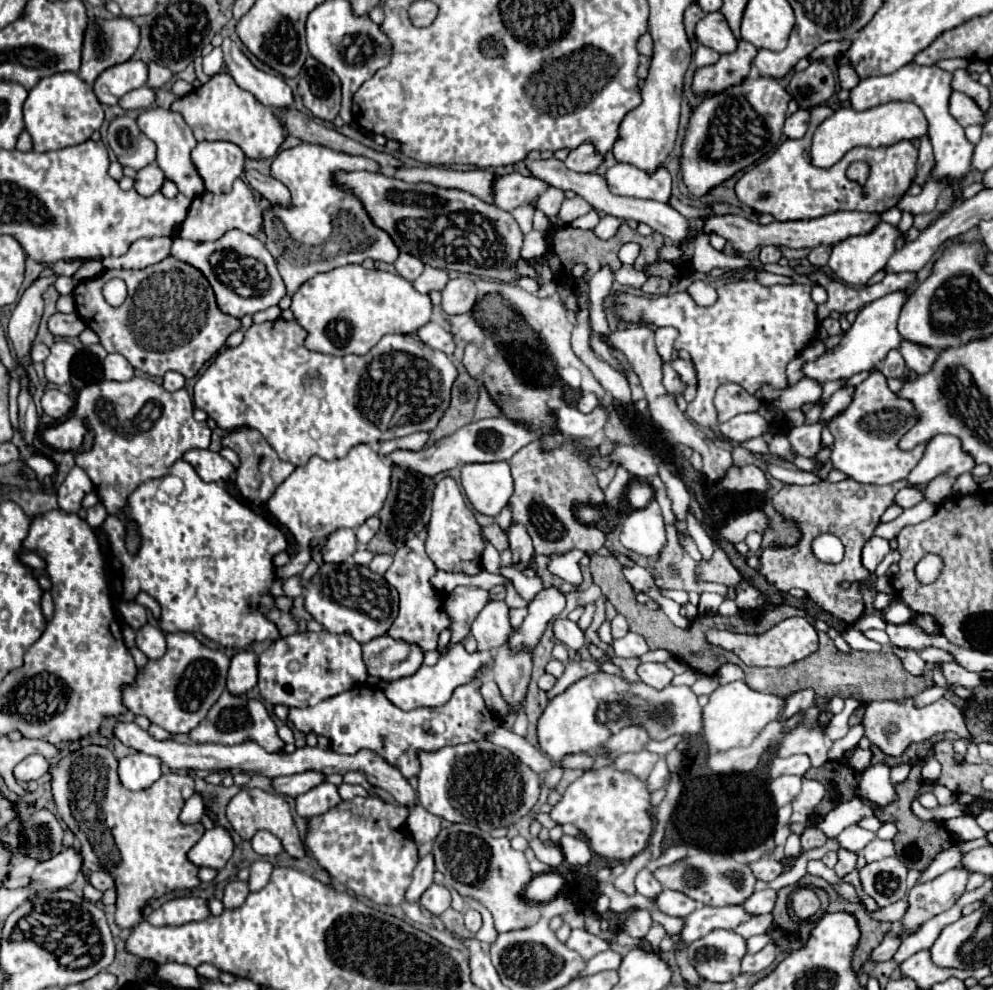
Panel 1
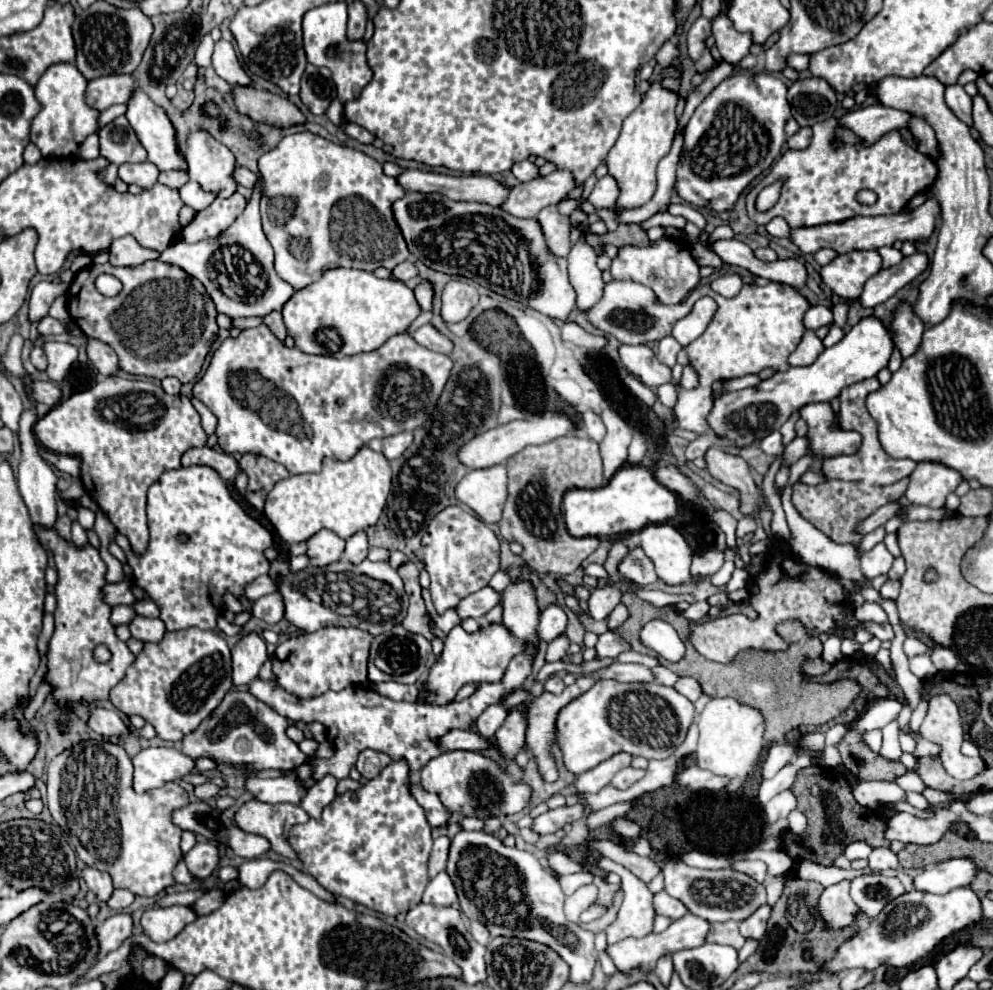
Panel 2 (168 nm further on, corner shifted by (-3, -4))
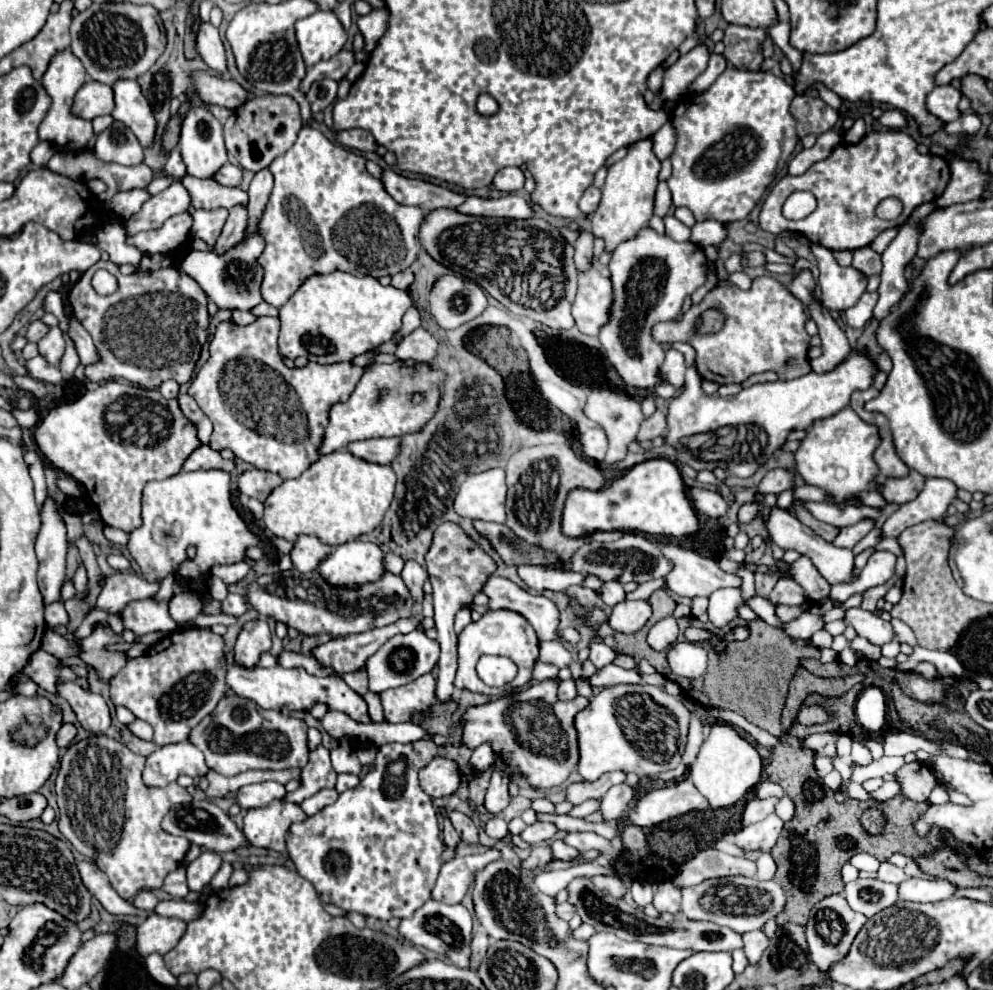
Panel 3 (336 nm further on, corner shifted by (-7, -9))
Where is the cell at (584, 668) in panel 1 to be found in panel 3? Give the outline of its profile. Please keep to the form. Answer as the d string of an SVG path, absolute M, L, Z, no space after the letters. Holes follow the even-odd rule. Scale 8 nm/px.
M548 679L548 681L528 687L524 691L504 695L498 701L470 707L464 713L464 743L472 749L478 747L480 743L490 743L496 753L508 751L508 753L512 753L512 761L510 761L512 769L516 773L520 773L532 787L538 787L538 789L556 787L568 779L568 775L574 771L574 767L578 763L578 737L576 737L576 729L574 729L574 715L578 711L582 711L586 705L588 705L588 699L582 695L574 697L572 701L560 701L554 693L554 681Z

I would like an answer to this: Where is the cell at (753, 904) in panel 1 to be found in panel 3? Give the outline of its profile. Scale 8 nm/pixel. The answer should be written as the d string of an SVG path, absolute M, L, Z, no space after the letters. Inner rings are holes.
M762 929L758 931L748 931L744 937L744 951L746 951L746 957L750 963L758 963L758 959L762 957L764 949L768 947L768 937Z

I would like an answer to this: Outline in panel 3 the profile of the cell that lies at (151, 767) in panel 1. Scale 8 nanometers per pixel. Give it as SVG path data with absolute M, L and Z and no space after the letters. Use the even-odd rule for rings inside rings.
M190 741L164 745L146 757L146 769L142 781L148 787L166 787L180 775L204 777L208 765L204 763L202 751L198 751Z

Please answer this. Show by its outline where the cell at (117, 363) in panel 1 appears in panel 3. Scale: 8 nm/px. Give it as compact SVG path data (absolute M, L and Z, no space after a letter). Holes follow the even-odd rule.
M70 305L64 307L64 313L66 313L66 317L70 319L70 331L68 331L68 333L70 333L76 349L78 349L80 361L82 361L84 365L94 365L94 363L98 363L98 351L96 351L96 347L94 347L88 331L86 331L86 329L78 323L78 319L72 315Z

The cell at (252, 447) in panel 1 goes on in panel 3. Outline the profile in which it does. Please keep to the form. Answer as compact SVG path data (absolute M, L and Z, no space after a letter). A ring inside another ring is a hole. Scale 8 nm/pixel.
M248 469L242 475L238 475L238 491L254 497L258 501L266 501L266 497L278 487L282 485L282 477L274 475L270 471L262 471L262 469Z

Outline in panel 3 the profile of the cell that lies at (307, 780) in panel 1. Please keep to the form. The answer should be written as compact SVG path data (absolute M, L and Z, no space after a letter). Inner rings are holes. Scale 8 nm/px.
M266 781L266 783L256 783L256 785L246 785L238 791L238 805L242 809L256 809L256 807L266 807L274 799L284 799L286 789L282 783L276 781Z

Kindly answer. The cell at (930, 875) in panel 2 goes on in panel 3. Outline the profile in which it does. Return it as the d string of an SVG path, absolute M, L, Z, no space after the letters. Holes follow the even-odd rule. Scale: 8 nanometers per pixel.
M934 877L906 879L900 885L900 899L916 901L916 903L934 903L934 901L952 897L956 889L958 887L954 887L952 883L946 883L946 879L934 879Z

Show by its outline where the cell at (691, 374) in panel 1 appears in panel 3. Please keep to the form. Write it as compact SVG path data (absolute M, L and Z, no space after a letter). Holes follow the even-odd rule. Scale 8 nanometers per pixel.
M844 407L832 417L818 419L808 427L808 435L800 443L796 457L796 469L808 485L826 489L836 505L848 505L846 499L858 491L872 491L878 487L878 467L872 459L878 447L878 427L864 423L850 407Z

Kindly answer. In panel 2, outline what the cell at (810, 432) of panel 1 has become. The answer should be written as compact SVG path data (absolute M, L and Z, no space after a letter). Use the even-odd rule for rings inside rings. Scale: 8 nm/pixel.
M794 438L786 448L784 448L784 454L782 454L782 464L788 464L792 466L798 458L806 456L806 438Z

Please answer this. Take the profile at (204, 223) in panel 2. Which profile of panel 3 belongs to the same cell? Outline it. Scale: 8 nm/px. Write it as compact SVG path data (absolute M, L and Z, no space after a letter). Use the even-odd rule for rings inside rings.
M214 209L214 211L194 211L194 225L192 225L192 237L202 239L208 247L212 247L218 239L218 235L222 233L222 227L228 219L228 211L226 209Z

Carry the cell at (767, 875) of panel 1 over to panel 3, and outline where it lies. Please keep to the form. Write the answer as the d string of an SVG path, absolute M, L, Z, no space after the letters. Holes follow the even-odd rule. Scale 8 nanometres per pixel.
M704 849L698 851L692 859L688 859L682 867L678 877L674 879L674 885L698 885L704 879L712 877L728 877L728 875L744 875L754 877L756 875L756 863L734 857L716 849Z

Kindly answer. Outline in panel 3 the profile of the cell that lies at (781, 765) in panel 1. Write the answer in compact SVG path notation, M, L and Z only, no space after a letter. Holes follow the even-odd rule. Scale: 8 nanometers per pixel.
M768 797L768 799L752 799L746 809L744 809L744 815L742 815L742 825L752 825L756 821L762 821L768 813L774 811L776 803L780 799L778 797Z

